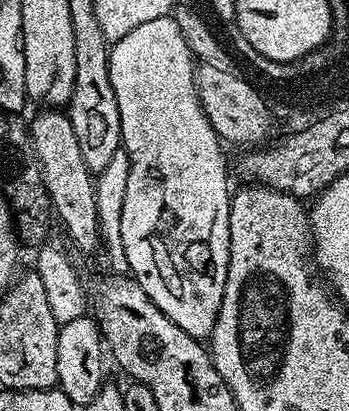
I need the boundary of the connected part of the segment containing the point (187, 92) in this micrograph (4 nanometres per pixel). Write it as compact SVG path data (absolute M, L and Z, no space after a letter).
M172 17L146 21L138 25L138 29L130 29L126 37L115 40L108 53L108 68L110 69L110 85L114 85L114 97L118 97L118 113L120 114L120 142L123 150L128 152L130 161L130 178L126 181L126 197L122 201L122 249L126 249L126 261L131 278L136 280L142 289L146 289L146 297L178 325L178 329L186 329L190 337L201 341L207 340L212 334L216 318L222 305L222 297L226 289L226 273L230 265L230 205L232 195L228 191L228 163L224 160L225 148L206 117L196 92L196 68L194 54L187 47L182 37L182 29Z

